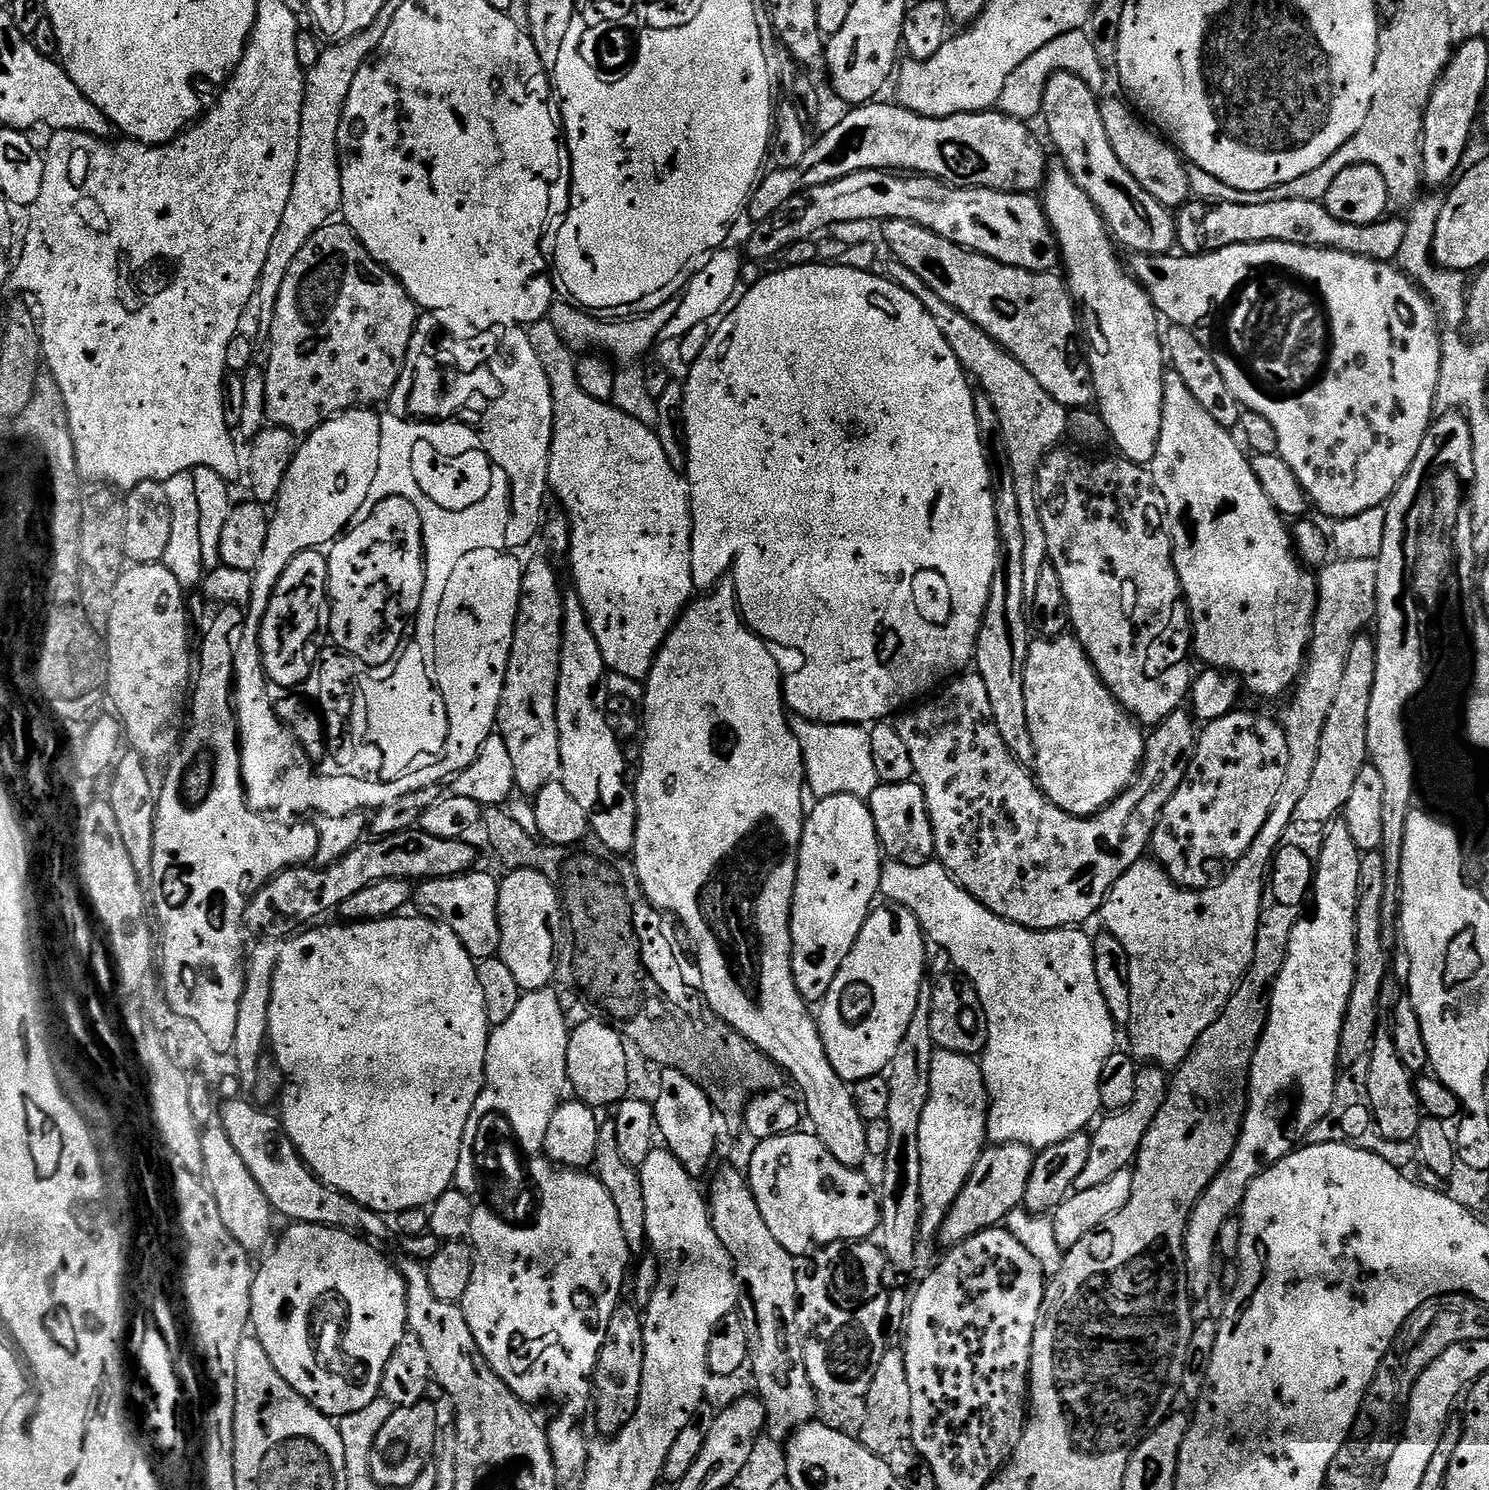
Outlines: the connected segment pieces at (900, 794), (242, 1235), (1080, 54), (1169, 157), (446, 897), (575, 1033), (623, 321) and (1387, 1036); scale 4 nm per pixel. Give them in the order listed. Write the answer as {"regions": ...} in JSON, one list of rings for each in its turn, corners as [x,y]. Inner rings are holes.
{"regions":[[[[918,782],[907,784],[880,784],[866,800],[872,812],[876,833],[880,839],[883,855],[906,866],[922,866],[933,859],[934,830],[928,813],[924,787]]],[[[208,1126],[203,1129],[202,1153],[205,1159],[203,1179],[208,1189],[214,1194],[214,1202],[218,1202],[218,1215],[226,1225],[226,1230],[250,1254],[256,1254],[259,1248],[267,1249],[272,1236],[272,1218],[274,1211],[266,1194],[254,1180],[253,1174],[247,1169],[246,1162],[230,1142],[226,1132],[220,1126]],[[272,1236],[272,1237],[271,1237]],[[268,1239],[269,1244],[268,1244]],[[268,1244],[268,1245],[267,1245]]],[[[1087,31],[1067,32],[1054,38],[1054,42],[1046,42],[1042,50],[1034,50],[1034,54],[1030,54],[1030,58],[1026,58],[1026,62],[1022,62],[1022,66],[1018,66],[1018,70],[1014,70],[1010,78],[1006,78],[1006,86],[1002,86],[998,101],[999,111],[1025,122],[1032,122],[1035,116],[1037,119],[1044,106],[1046,82],[1055,72],[1069,72],[1082,78],[1082,82],[1086,82],[1094,90],[1099,89],[1099,84],[1106,77],[1106,71],[1098,60],[1093,37]]],[[[1116,96],[1110,97],[1109,100],[1106,100],[1106,98],[1100,100],[1102,127],[1106,129],[1106,138],[1110,138],[1110,146],[1114,146],[1114,154],[1118,158],[1118,162],[1122,162],[1122,166],[1126,166],[1126,170],[1130,170],[1130,174],[1134,174],[1138,186],[1142,186],[1142,190],[1146,190],[1146,194],[1158,198],[1158,202],[1162,202],[1170,210],[1179,209],[1181,206],[1189,203],[1192,196],[1192,187],[1188,177],[1189,165],[1186,163],[1183,155],[1163,135],[1153,131],[1123,99],[1121,100]]],[[[475,872],[417,883],[414,888],[414,908],[423,919],[435,920],[436,923],[454,930],[464,949],[472,955],[473,960],[479,962],[493,959],[500,951],[498,922],[500,885],[497,877],[487,876],[484,872]]],[[[586,1020],[571,1029],[567,1044],[567,1076],[568,1084],[574,1088],[575,1097],[597,1110],[602,1106],[613,1107],[622,1100],[627,1099],[630,1088],[630,1064],[626,1052],[627,1043],[623,1035],[604,1022],[598,1020]]],[[[669,302],[658,306],[652,312],[636,314],[631,318],[605,318],[575,303],[567,303],[553,303],[546,317],[554,326],[554,330],[558,330],[560,341],[572,349],[573,353],[588,354],[595,350],[597,353],[607,354],[613,361],[621,360],[624,364],[632,364],[635,360],[642,359],[655,344],[658,344],[663,327],[674,318],[677,307],[675,303]]],[[[1379,1027],[1369,1053],[1370,1070],[1367,1074],[1367,1097],[1370,1098],[1372,1116],[1376,1120],[1377,1131],[1390,1141],[1411,1143],[1421,1124],[1422,1109],[1418,1102],[1413,1077],[1408,1068],[1402,1065],[1397,1057],[1391,1031],[1387,1027]]]]}

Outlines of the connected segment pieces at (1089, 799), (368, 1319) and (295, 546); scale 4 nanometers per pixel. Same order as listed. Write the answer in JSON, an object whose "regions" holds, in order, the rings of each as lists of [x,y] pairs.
{"regions":[[[[1072,634],[1036,638],[1029,643],[1024,689],[1026,722],[1030,722],[1036,751],[1034,775],[1040,791],[1064,812],[1096,815],[1136,779],[1146,739],[1141,725],[1112,697]]],[[[293,1223],[284,1232],[280,1241],[275,1241],[274,1247],[267,1253],[264,1265],[256,1268],[256,1277],[252,1287],[252,1319],[250,1321],[251,1331],[258,1342],[262,1342],[262,1350],[266,1350],[266,1358],[274,1362],[274,1370],[286,1378],[286,1382],[306,1402],[310,1402],[324,1416],[339,1418],[346,1414],[354,1414],[362,1410],[362,1406],[368,1406],[380,1395],[380,1383],[382,1374],[386,1370],[386,1362],[390,1362],[390,1354],[398,1350],[398,1342],[409,1331],[408,1327],[408,1287],[404,1281],[404,1275],[400,1273],[395,1263],[391,1264],[376,1247],[367,1239],[353,1234],[351,1231],[344,1231],[340,1228],[331,1228],[325,1224]]],[[[368,406],[347,408],[346,411],[336,413],[335,416],[331,416],[322,426],[318,426],[314,431],[307,433],[303,437],[302,443],[297,447],[294,462],[290,462],[290,470],[286,470],[286,478],[282,482],[280,495],[274,501],[274,511],[270,516],[268,537],[266,538],[266,550],[262,550],[262,558],[258,562],[252,578],[252,596],[246,605],[244,633],[236,645],[236,678],[234,681],[234,711],[236,714],[236,727],[240,730],[240,769],[243,771],[243,783],[247,789],[248,803],[252,808],[257,810],[281,808],[284,812],[316,812],[315,814],[319,814],[320,816],[348,816],[351,812],[363,812],[365,810],[377,810],[386,807],[387,804],[402,798],[403,795],[410,794],[412,791],[422,790],[423,787],[436,785],[432,780],[416,780],[416,776],[412,776],[412,780],[400,780],[400,784],[360,784],[360,780],[320,780],[320,776],[312,776],[312,768],[308,768],[308,760],[304,760],[304,752],[300,752],[300,748],[296,748],[296,744],[292,744],[292,740],[288,740],[288,732],[284,732],[284,728],[280,728],[280,724],[276,724],[276,716],[272,716],[272,708],[268,708],[268,701],[270,699],[268,699],[268,696],[265,696],[266,684],[264,677],[266,674],[264,673],[262,658],[260,657],[260,635],[256,633],[256,629],[262,628],[263,618],[265,617],[264,604],[268,604],[271,600],[276,583],[290,565],[288,556],[300,552],[300,548],[308,548],[312,544],[320,544],[320,540],[328,540],[328,536],[336,536],[336,532],[340,532],[340,524],[344,524],[344,520],[348,520],[348,514],[351,515],[354,506],[360,503],[362,493],[367,491],[368,483],[374,482],[374,474],[378,474],[382,451],[380,451],[380,420],[372,412],[375,411]]]]}

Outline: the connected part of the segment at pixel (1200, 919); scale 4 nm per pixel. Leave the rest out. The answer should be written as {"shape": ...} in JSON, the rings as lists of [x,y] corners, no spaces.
{"shape":[[[1336,558],[1319,569],[1312,646],[1306,667],[1294,688],[1296,697],[1285,710],[1284,716],[1282,715],[1286,742],[1290,746],[1286,782],[1282,782],[1282,794],[1278,794],[1278,802],[1274,810],[1270,810],[1266,826],[1262,826],[1258,838],[1254,838],[1244,857],[1235,861],[1233,868],[1236,869],[1221,884],[1216,882],[1199,890],[1179,888],[1155,859],[1145,858],[1130,866],[1130,870],[1126,870],[1126,874],[1122,874],[1122,878],[1118,878],[1118,882],[1114,882],[1114,886],[1108,891],[1108,897],[1100,907],[1098,916],[1099,919],[1104,919],[1103,927],[1106,931],[1118,938],[1122,946],[1126,946],[1126,958],[1130,958],[1130,1022],[1126,1026],[1126,1032],[1132,1043],[1131,1055],[1137,1061],[1165,1070],[1179,1068],[1198,1038],[1202,1038],[1202,1034],[1220,1017],[1226,1002],[1234,995],[1236,987],[1252,965],[1256,931],[1260,925],[1260,903],[1264,897],[1272,857],[1276,854],[1276,847],[1282,842],[1282,834],[1286,834],[1286,826],[1290,826],[1294,818],[1294,810],[1298,810],[1298,802],[1302,802],[1302,797],[1310,786],[1314,762],[1318,762],[1322,730],[1326,726],[1326,718],[1330,718],[1334,698],[1338,698],[1338,690],[1342,690],[1342,674],[1346,671],[1350,648],[1356,637],[1367,629],[1364,627],[1373,623],[1377,594],[1378,566],[1375,560]]]}

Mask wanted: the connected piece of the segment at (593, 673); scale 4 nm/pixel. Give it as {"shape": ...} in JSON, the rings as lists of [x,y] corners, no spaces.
{"shape":[[[575,590],[565,591],[562,622],[562,654],[556,691],[556,721],[560,739],[562,785],[575,802],[586,810],[589,827],[613,855],[631,853],[636,841],[636,793],[624,777],[624,752],[621,741],[606,722],[604,713],[606,669],[598,638],[590,630],[586,610]]]}

